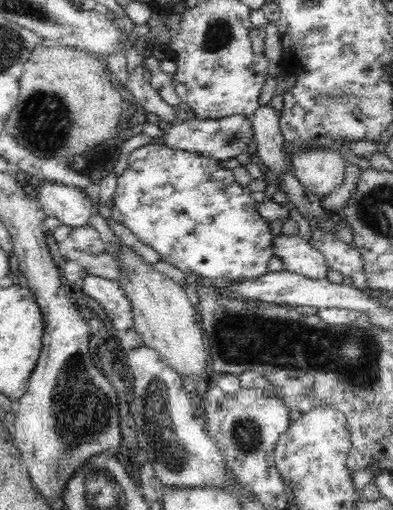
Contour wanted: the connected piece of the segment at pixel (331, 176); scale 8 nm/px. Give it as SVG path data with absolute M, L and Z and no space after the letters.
M293 149L294 175L307 191L319 198L329 195L344 181L348 162L337 149Z

